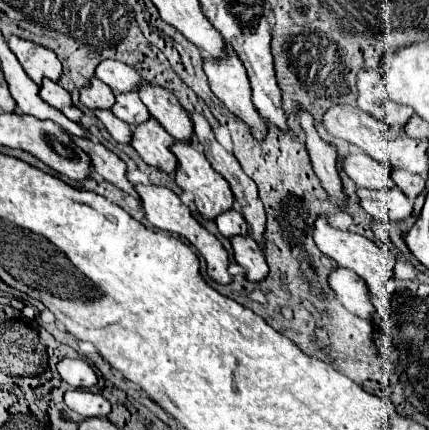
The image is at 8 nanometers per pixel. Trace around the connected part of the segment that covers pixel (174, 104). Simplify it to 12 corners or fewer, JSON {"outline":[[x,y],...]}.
{"outline":[[142,82],[138,94],[174,140],[194,124],[170,90]]}

